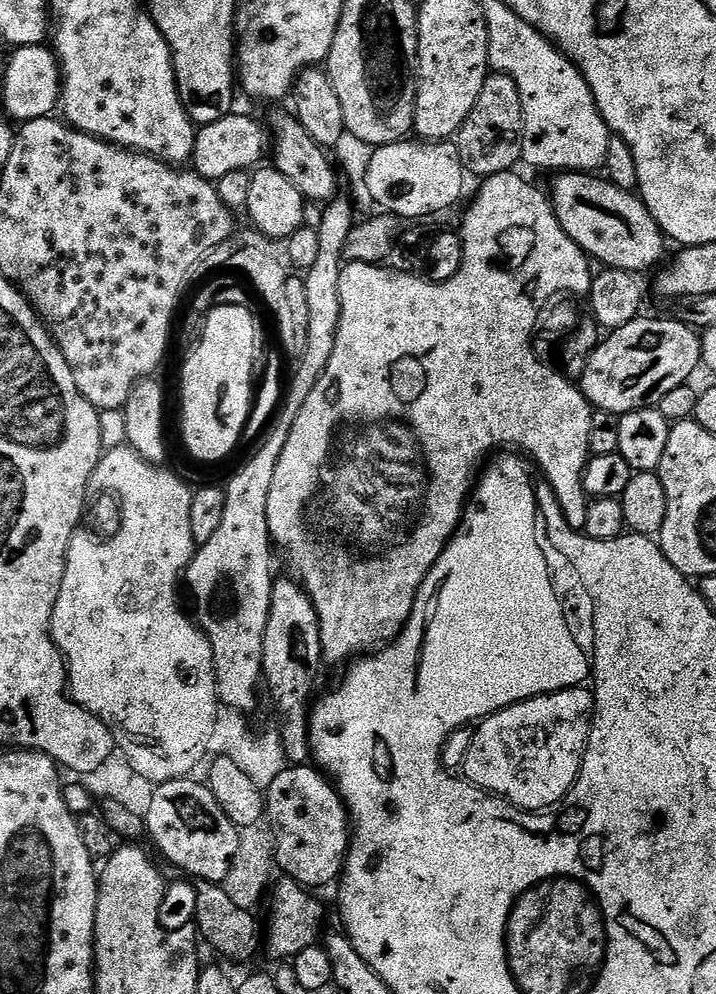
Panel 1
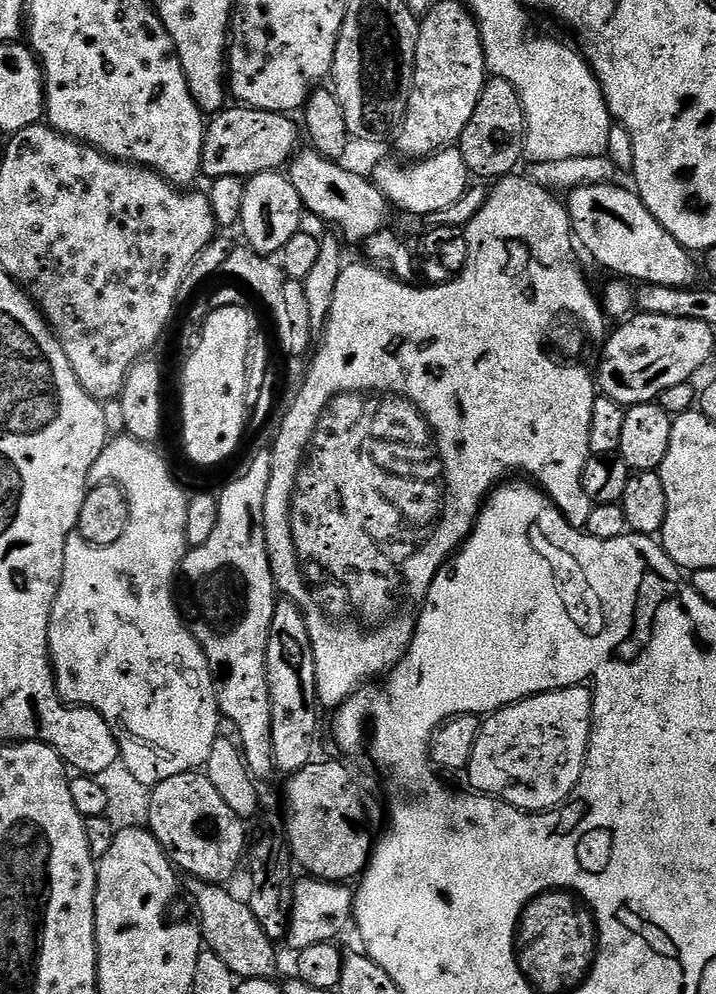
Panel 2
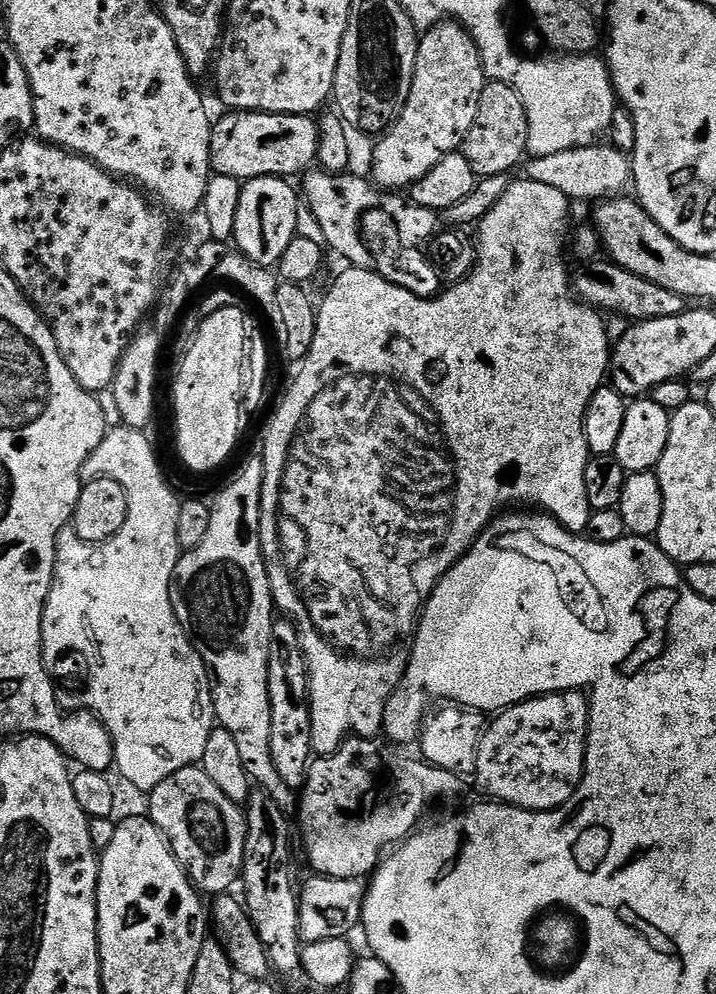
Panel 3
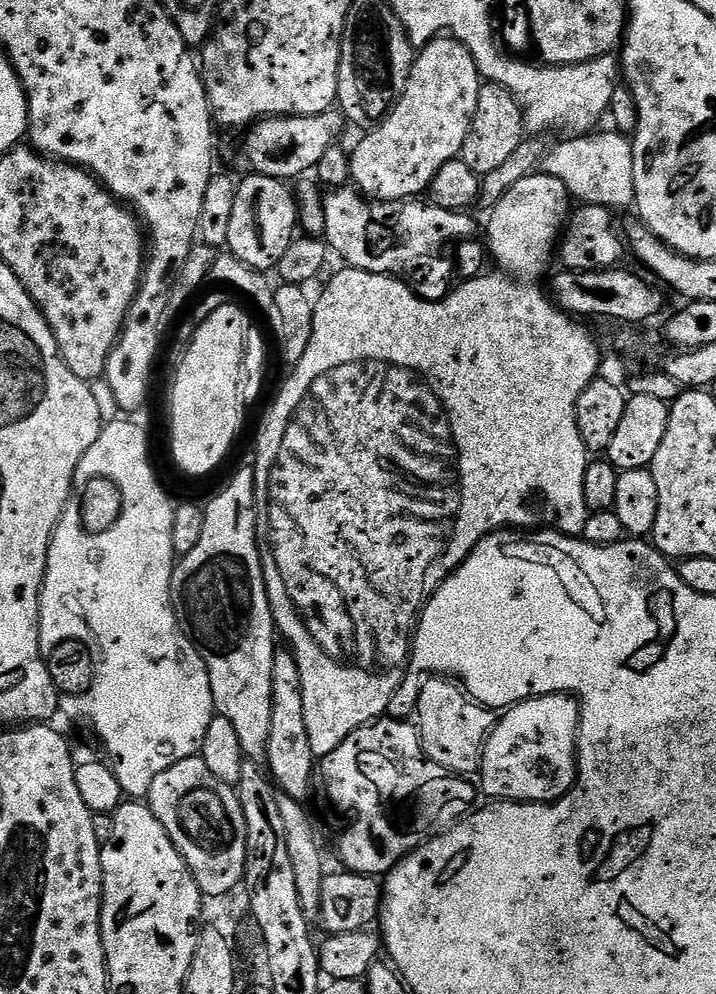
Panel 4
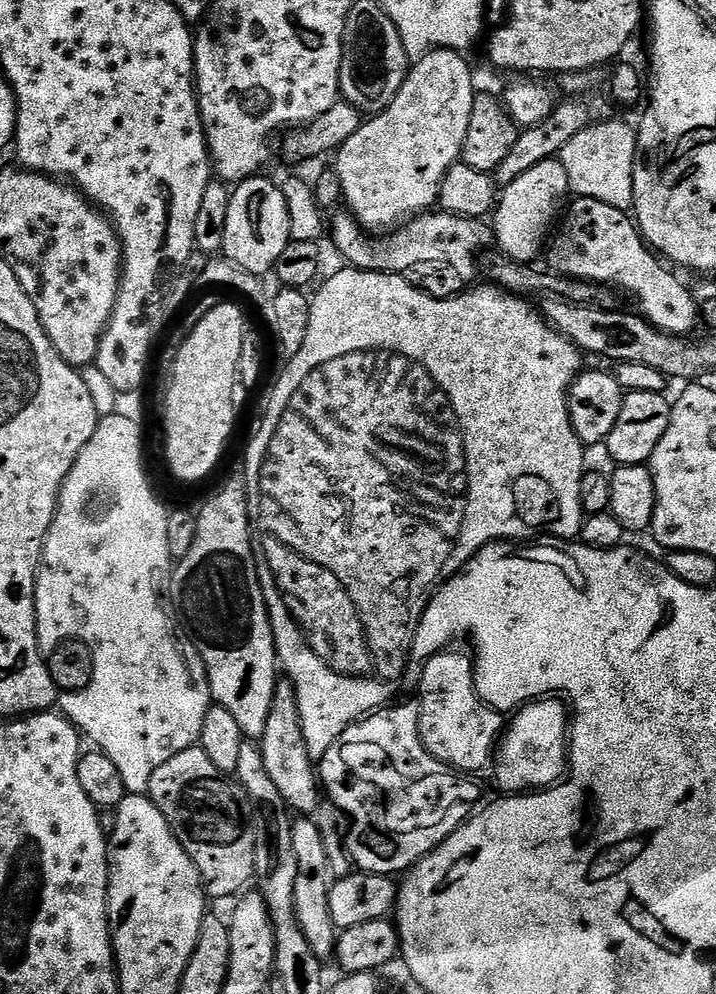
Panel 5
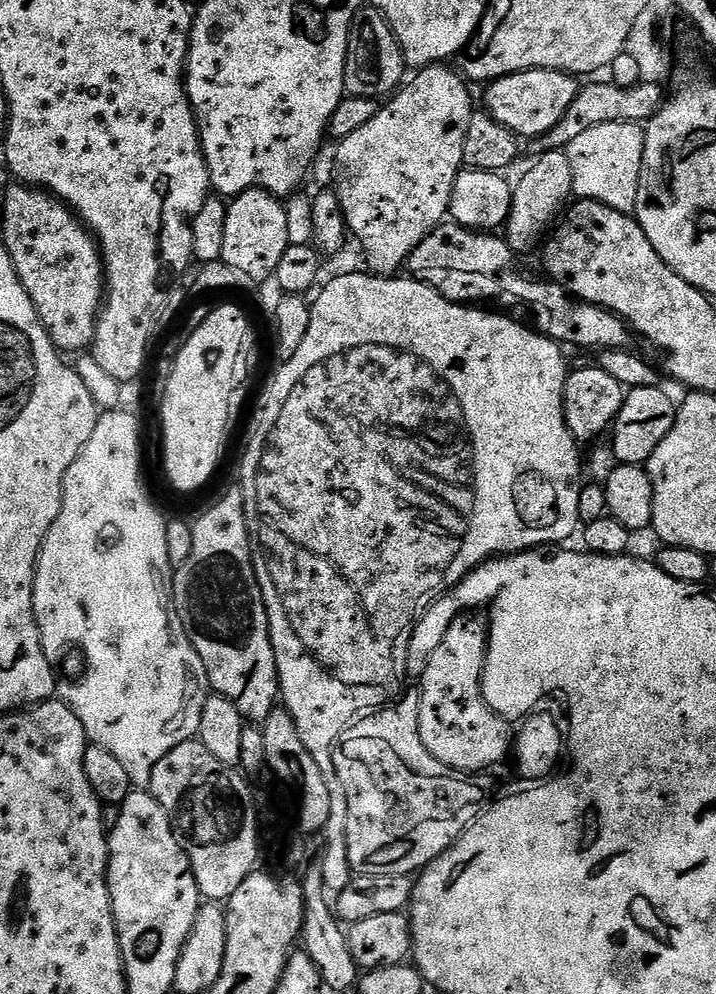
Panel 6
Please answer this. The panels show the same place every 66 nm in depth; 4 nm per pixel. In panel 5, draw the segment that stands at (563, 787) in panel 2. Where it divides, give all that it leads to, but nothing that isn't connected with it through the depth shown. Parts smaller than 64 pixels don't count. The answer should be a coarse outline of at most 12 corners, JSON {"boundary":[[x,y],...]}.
{"boundary":[[525,705],[501,737],[501,793],[546,790],[570,760],[567,709]]}

